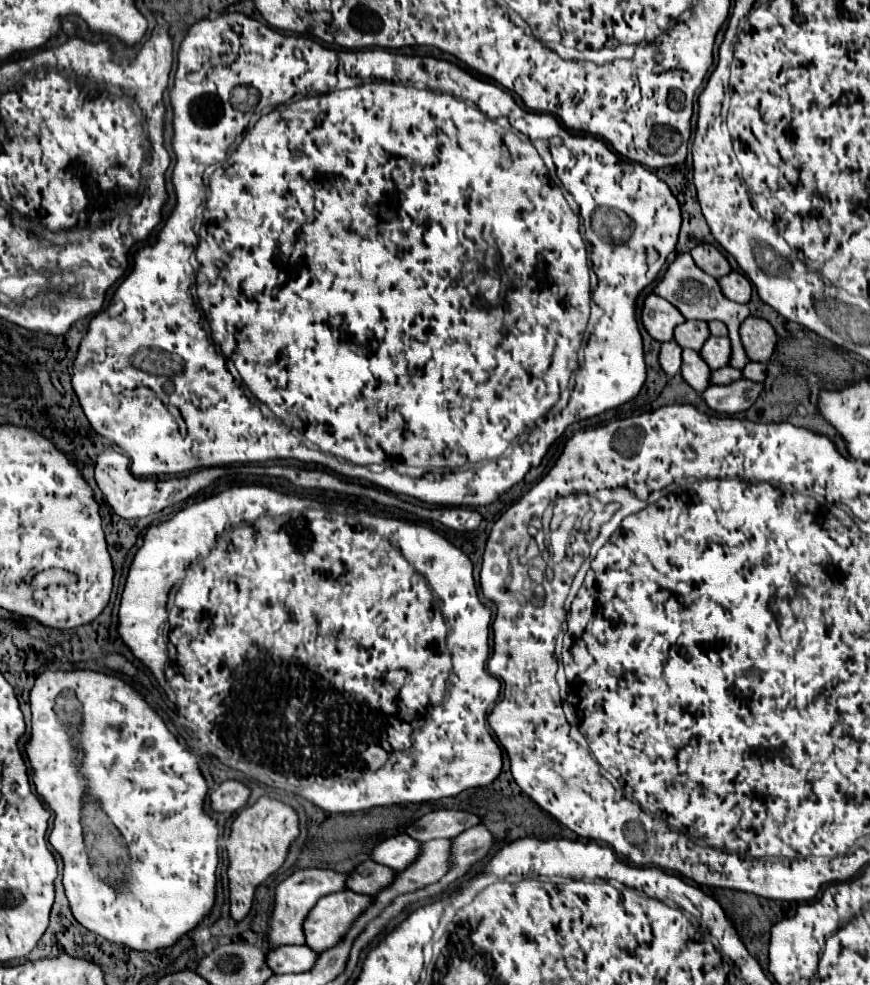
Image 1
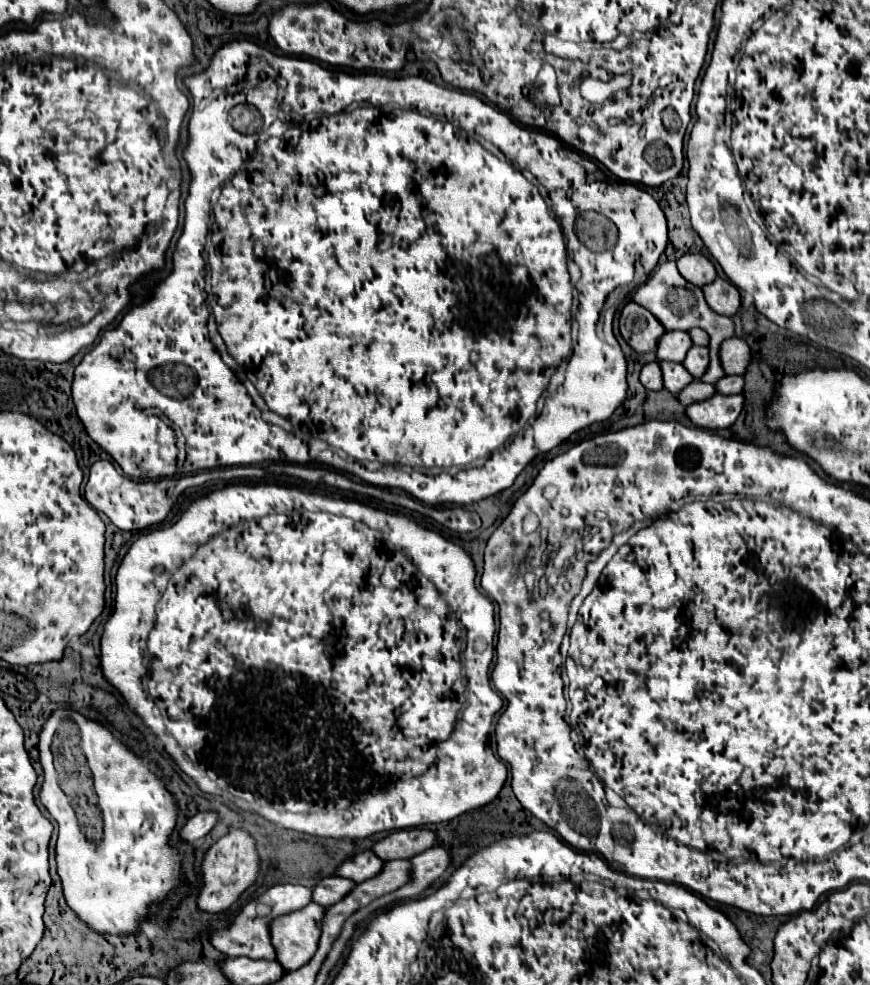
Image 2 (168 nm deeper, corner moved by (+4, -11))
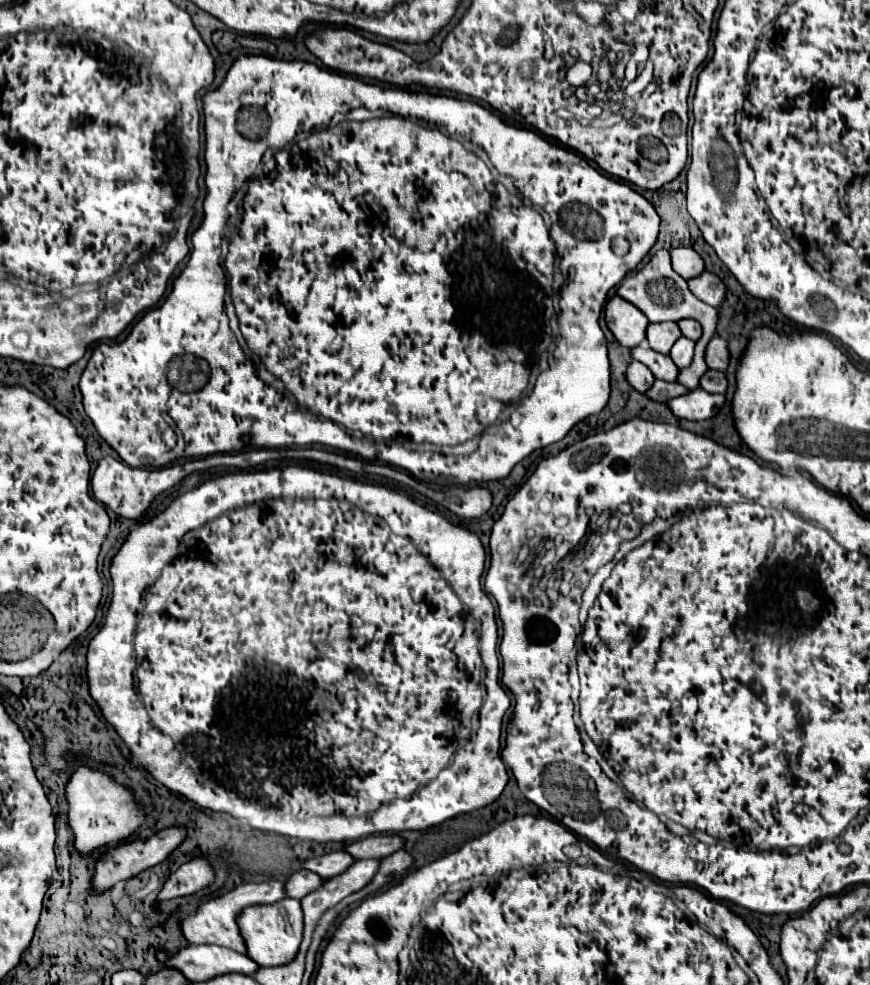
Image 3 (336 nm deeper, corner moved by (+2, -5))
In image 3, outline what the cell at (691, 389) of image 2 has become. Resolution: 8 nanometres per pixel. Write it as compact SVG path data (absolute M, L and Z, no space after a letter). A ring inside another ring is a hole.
M656 380L652 386L650 386L650 390L646 390L646 396L650 398L650 400L654 400L654 402L668 402L668 400L672 400L672 398L676 398L676 396L682 396L682 394L686 394L688 390L684 388L684 386L678 386L678 382L664 382L664 380Z

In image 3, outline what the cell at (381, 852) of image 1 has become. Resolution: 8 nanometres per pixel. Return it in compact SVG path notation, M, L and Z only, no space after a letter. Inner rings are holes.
M330 852L318 858L308 858L302 862L304 870L310 870L314 874L318 874L320 878L332 878L334 874L342 874L342 870L346 870L346 866L350 866L350 862L354 862L346 852Z

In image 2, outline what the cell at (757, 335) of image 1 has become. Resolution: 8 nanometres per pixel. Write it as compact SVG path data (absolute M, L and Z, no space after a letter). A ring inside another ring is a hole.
M736 336L728 338L720 346L720 360L724 364L724 372L726 374L740 374L740 376L744 376L748 366L750 366L750 362L752 362L750 346L742 338L736 338Z

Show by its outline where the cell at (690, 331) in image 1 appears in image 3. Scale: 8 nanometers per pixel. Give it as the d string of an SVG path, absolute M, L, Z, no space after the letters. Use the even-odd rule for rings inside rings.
M658 322L648 324L648 346L660 354L668 354L674 342L680 338L680 330L676 322Z

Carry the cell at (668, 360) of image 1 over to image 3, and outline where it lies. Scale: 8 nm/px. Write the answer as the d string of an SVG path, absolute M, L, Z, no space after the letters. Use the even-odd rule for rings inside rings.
M630 362L628 370L626 370L626 380L628 380L628 384L630 384L634 390L644 392L644 390L648 390L648 388L652 386L654 376L652 376L650 370L646 370L640 362Z

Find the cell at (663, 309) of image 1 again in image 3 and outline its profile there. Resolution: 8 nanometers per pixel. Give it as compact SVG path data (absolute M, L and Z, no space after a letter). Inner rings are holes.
M612 296L604 308L604 320L614 338L624 348L634 348L644 342L648 318L624 298Z

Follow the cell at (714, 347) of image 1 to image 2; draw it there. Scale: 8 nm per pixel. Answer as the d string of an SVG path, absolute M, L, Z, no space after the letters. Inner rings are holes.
M692 346L686 360L682 362L684 368L694 376L694 378L702 378L708 370L708 348L702 346Z

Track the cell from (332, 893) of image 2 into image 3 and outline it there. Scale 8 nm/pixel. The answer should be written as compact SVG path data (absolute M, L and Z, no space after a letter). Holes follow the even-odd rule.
M298 870L286 878L284 894L288 898L296 898L296 900L304 898L306 894L310 894L310 890L314 890L314 886L318 886L318 882L324 882L324 880L318 878L316 874L310 874L308 870Z

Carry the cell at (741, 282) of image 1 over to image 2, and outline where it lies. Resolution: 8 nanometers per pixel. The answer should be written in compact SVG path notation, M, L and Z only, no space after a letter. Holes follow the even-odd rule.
M716 278L712 284L704 286L704 296L710 308L724 316L734 316L740 308L740 292L738 288L722 278Z

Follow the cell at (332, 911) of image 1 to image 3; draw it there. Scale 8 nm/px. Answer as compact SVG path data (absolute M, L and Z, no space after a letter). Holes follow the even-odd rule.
M282 898L282 902L278 900L274 904L246 906L238 914L238 928L248 950L246 954L254 958L258 966L282 966L282 962L290 962L290 958L294 958L302 942L302 910L298 900L290 898Z

